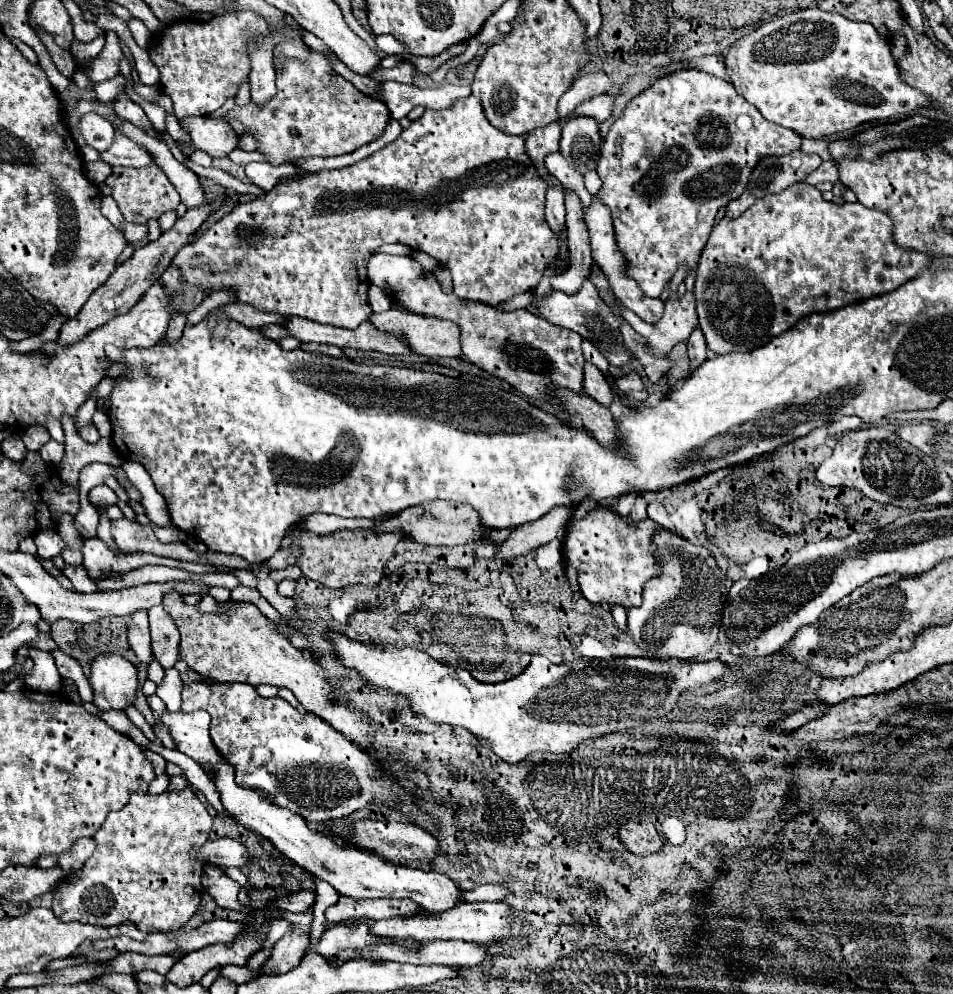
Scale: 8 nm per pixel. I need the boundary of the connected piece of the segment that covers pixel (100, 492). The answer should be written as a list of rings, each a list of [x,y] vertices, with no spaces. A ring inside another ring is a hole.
[[[98,485],[90,491],[90,503],[96,507],[108,507],[116,503],[116,493],[108,485]]]

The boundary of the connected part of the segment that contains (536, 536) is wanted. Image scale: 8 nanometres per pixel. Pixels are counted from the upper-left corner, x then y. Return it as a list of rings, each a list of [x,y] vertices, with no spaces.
[[[556,507],[556,511],[550,511],[548,515],[540,517],[538,521],[514,529],[512,535],[500,545],[500,551],[496,553],[496,557],[512,559],[518,555],[526,555],[526,553],[538,549],[540,545],[550,543],[552,539],[556,539],[562,533],[570,511],[572,509],[568,509],[568,507]]]

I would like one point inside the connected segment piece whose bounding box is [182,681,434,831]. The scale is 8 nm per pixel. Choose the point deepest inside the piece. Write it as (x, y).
(301, 763)

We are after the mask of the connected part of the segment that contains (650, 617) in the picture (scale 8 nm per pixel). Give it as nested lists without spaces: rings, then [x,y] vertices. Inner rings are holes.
[[[658,533],[656,549],[660,575],[644,585],[642,605],[628,609],[628,635],[652,655],[694,659],[718,641],[716,619],[728,597],[726,577],[706,547],[694,545],[678,533]]]

